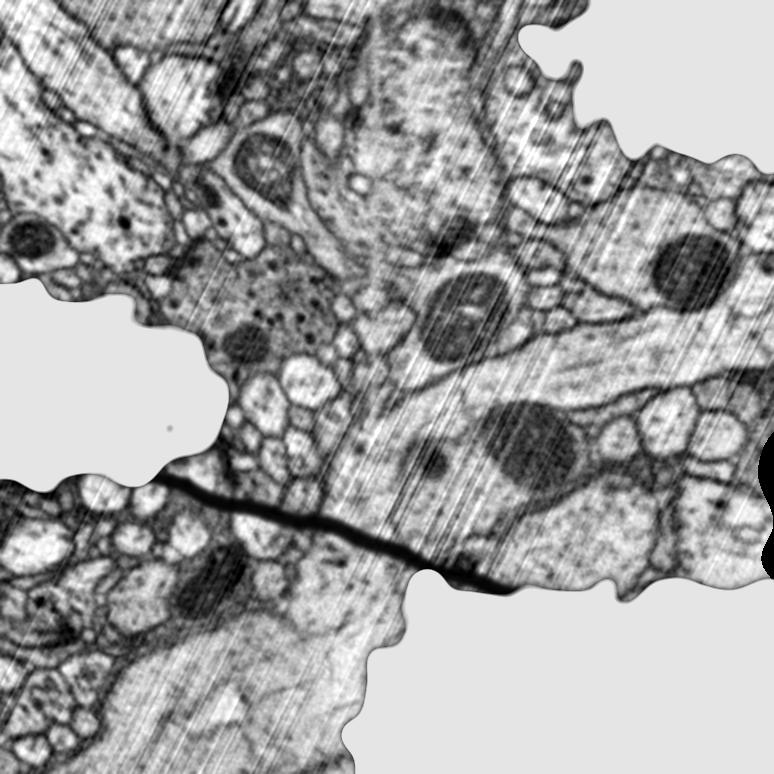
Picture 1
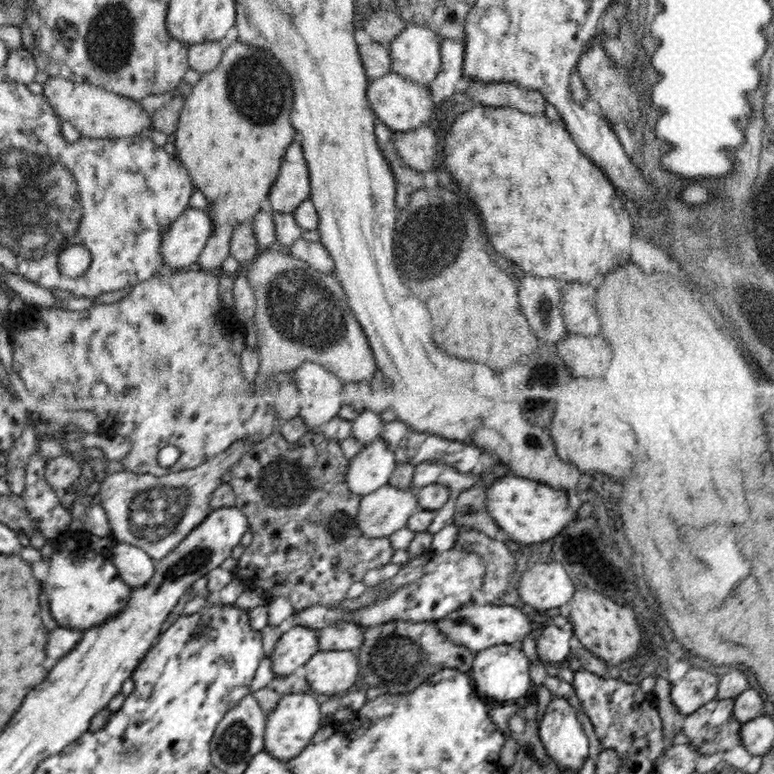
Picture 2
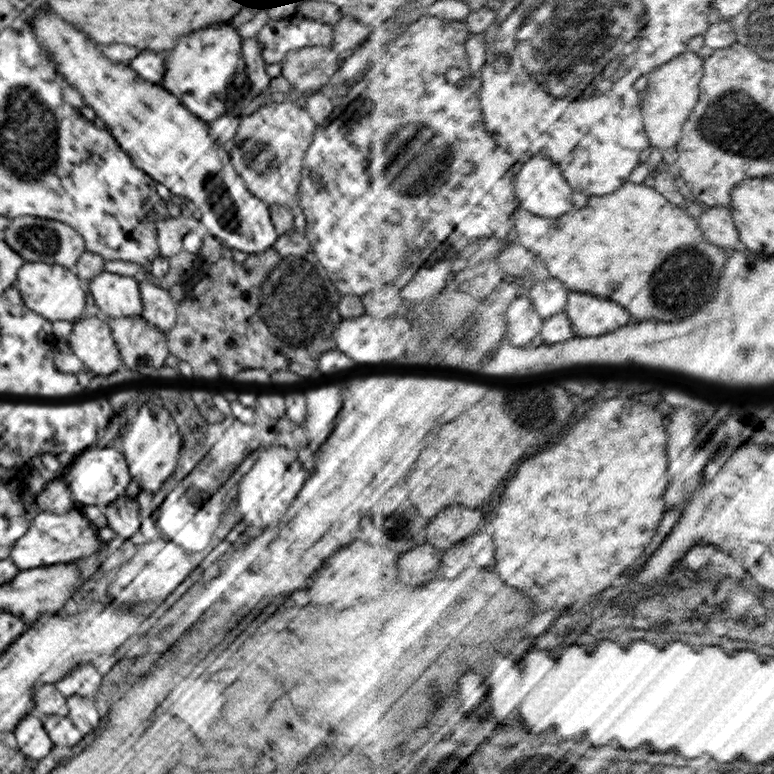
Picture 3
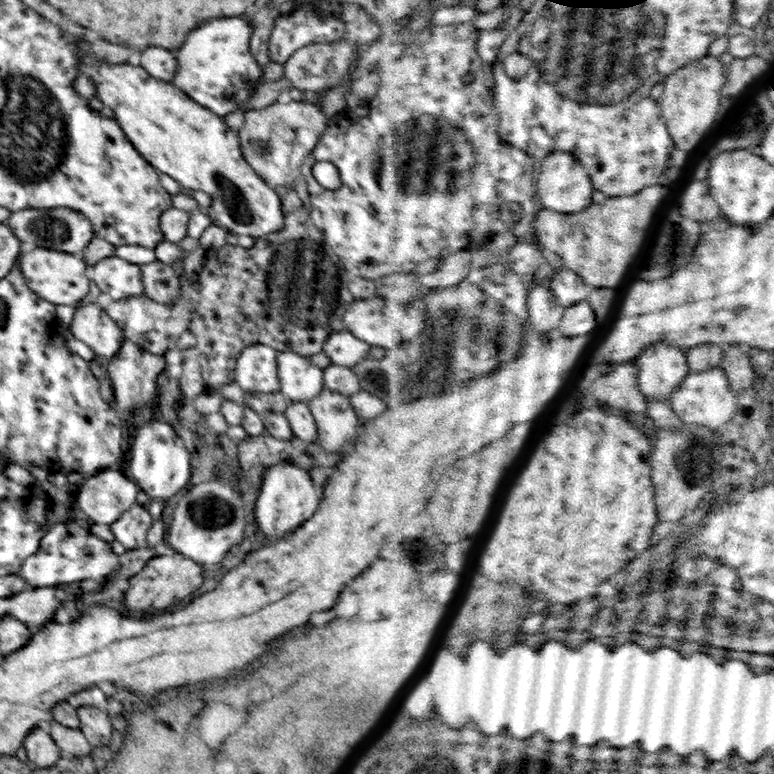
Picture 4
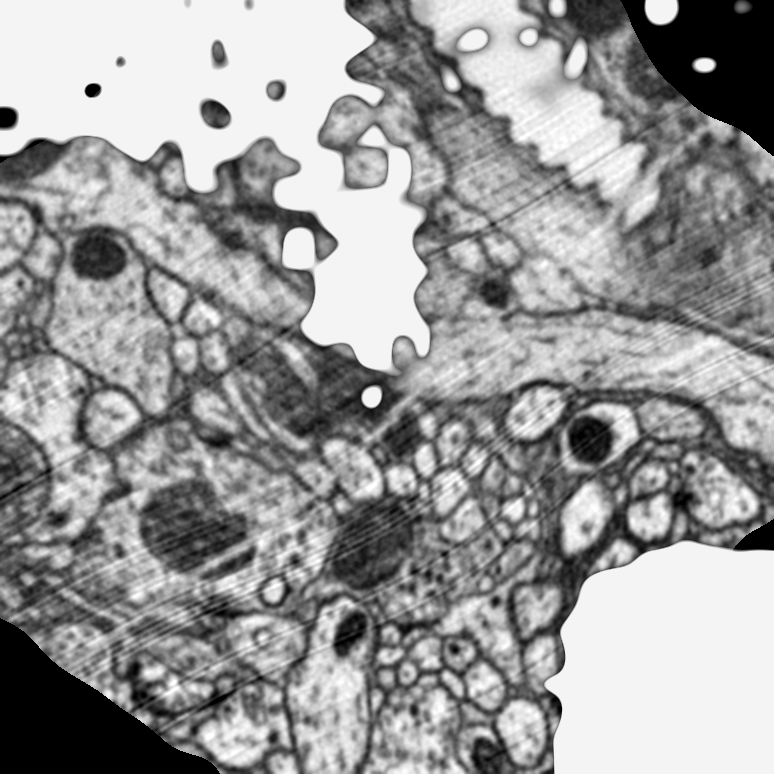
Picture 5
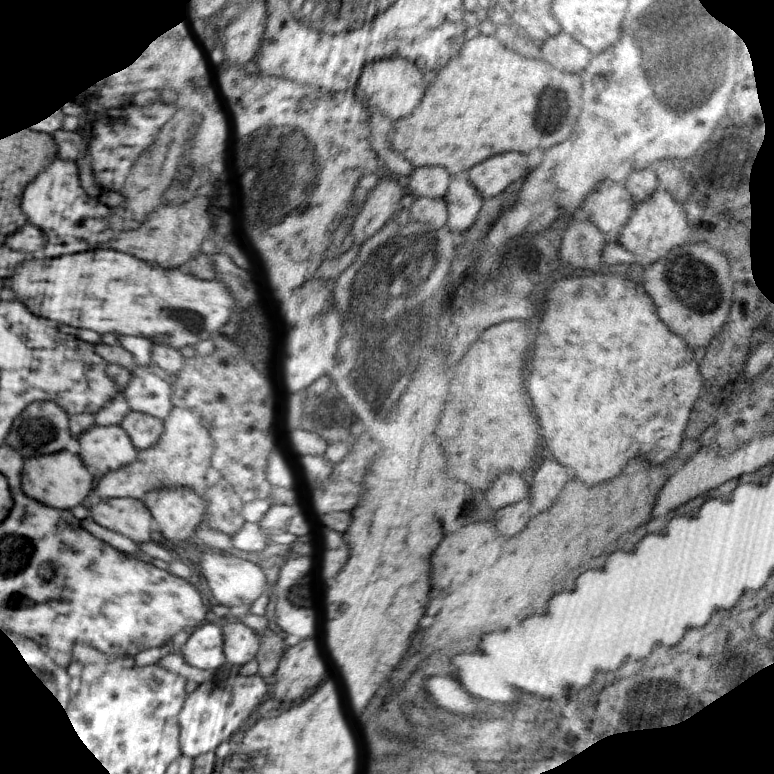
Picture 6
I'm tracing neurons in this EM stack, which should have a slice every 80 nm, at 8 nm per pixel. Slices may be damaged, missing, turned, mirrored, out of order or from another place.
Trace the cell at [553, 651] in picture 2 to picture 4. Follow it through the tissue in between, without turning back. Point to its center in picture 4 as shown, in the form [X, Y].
[131, 530]

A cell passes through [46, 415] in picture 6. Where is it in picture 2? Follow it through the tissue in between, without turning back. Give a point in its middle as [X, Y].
[240, 734]

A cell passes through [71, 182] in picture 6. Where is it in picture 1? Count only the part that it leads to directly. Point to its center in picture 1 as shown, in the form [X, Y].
[182, 95]

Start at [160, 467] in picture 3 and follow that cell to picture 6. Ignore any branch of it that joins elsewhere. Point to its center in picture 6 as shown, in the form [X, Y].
[236, 582]

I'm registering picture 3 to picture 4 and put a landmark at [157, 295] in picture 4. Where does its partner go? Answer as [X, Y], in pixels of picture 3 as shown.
[152, 311]

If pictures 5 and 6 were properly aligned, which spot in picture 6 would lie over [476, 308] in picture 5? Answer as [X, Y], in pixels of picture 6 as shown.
[458, 494]

